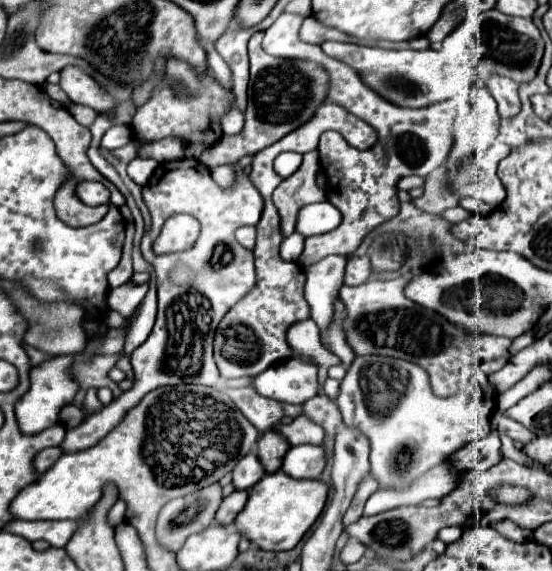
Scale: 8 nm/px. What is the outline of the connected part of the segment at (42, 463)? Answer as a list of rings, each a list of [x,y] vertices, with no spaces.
[[[45,448],[33,458],[33,468],[37,474],[43,474],[63,452],[59,448]]]

